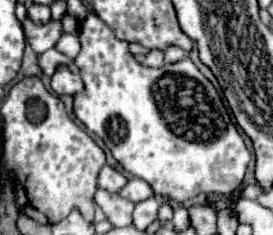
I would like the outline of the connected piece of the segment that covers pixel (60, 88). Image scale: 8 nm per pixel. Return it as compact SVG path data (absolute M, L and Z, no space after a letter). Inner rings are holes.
M64 67L52 75L50 85L52 85L52 91L58 95L78 95L84 91L84 83L80 75L74 75Z

